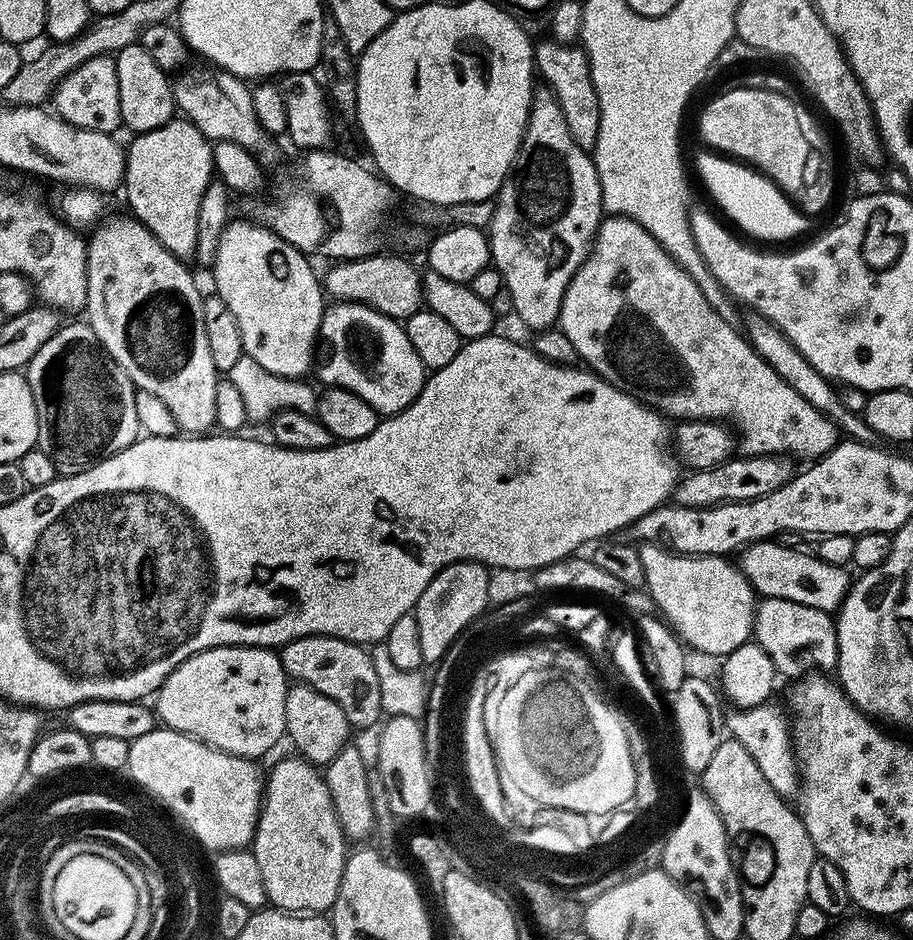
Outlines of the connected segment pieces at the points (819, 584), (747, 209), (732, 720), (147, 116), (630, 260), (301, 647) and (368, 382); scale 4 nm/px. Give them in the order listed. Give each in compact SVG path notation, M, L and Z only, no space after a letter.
M779 539L749 544L739 553L738 567L761 597L786 598L786 602L802 602L829 614L835 613L852 587L853 577L843 564L822 562L811 551L799 552Z
M702 148L694 158L694 168L711 198L746 233L768 242L784 242L807 230L809 217L772 180L749 165Z
M765 702L753 708L736 708L726 716L726 732L731 739L742 742L746 750L750 750L750 758L758 762L758 770L766 777L766 782L774 786L774 790L785 798L797 795L802 783L798 771L798 756L794 751L794 734L790 722L784 718L785 709L775 708L775 703Z
M137 42L115 53L118 70L118 102L123 127L133 128L133 133L149 132L168 123L177 111L174 84L169 73L160 69L158 62Z
M609 215L601 220L600 229L596 231L596 238L592 241L592 251L589 252L580 269L574 274L574 278L562 298L558 328L559 331L566 334L566 338L570 338L570 342L574 342L574 350L578 350L580 360L591 371L616 388L628 392L635 400L641 400L648 407L655 408L665 417L680 416L676 418L681 421L714 420L727 422L738 437L738 448L741 453L750 456L787 456L789 458L801 456L804 462L815 462L836 447L838 443L838 437L836 437L838 427L835 421L826 414L820 413L818 409L806 402L797 390L788 385L752 348L749 341L741 333L740 337L735 332L737 329L726 323L717 314L716 309L710 306L710 302L706 302L706 298L702 294L702 290L698 290L694 278L690 278L690 274L686 274L686 270L682 270L682 266L678 266L678 262L674 262L674 258L670 258L667 250L641 224L628 220L625 216Z
M303 636L283 645L278 655L289 681L310 686L318 694L326 694L326 698L338 702L353 729L381 723L382 686L378 686L378 670L374 670L372 653L367 647L337 636Z
M342 300L325 307L314 376L321 380L321 385L345 388L358 394L360 400L387 418L410 407L420 397L426 369L414 346L410 346L401 321L392 320L365 304Z

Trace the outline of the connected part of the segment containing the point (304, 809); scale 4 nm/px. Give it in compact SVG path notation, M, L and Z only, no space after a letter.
M292 754L289 760L280 760L272 769L267 769L266 779L264 780L264 790L262 803L260 805L260 817L256 820L256 834L252 838L250 850L254 858L258 858L258 866L262 870L262 883L266 885L266 894L268 895L268 904L273 908L281 909L293 914L324 914L331 909L332 904L338 898L340 883L344 877L344 861L346 859L346 837L340 823L336 818L336 811L332 806L332 799L328 793L328 787L324 784L323 775L307 760L299 755Z

